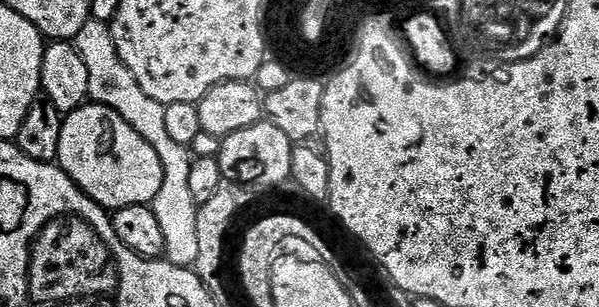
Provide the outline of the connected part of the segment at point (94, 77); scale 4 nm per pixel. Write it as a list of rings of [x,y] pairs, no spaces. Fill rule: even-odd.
[[[90,18],[87,24],[77,33],[73,40],[76,49],[81,53],[81,61],[85,61],[89,69],[89,99],[90,102],[99,103],[102,107],[113,109],[153,149],[157,149],[157,157],[161,157],[161,169],[163,180],[161,190],[150,206],[153,213],[157,213],[157,222],[161,225],[161,233],[165,237],[165,249],[163,255],[167,262],[178,267],[194,268],[197,261],[199,241],[197,241],[197,213],[199,204],[193,201],[193,193],[189,189],[189,169],[191,168],[192,154],[185,145],[177,145],[172,141],[169,132],[165,129],[165,107],[162,103],[153,101],[141,85],[137,85],[137,77],[129,73],[125,61],[117,53],[117,45],[113,41],[113,33],[110,26],[96,19]]]

